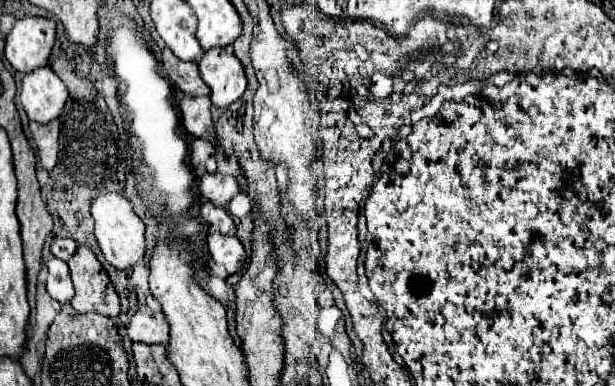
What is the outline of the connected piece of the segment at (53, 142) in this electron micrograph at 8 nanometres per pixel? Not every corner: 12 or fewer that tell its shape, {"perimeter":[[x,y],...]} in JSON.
{"perimeter":[[59,120],[31,122],[39,164],[53,170],[59,156]]}

